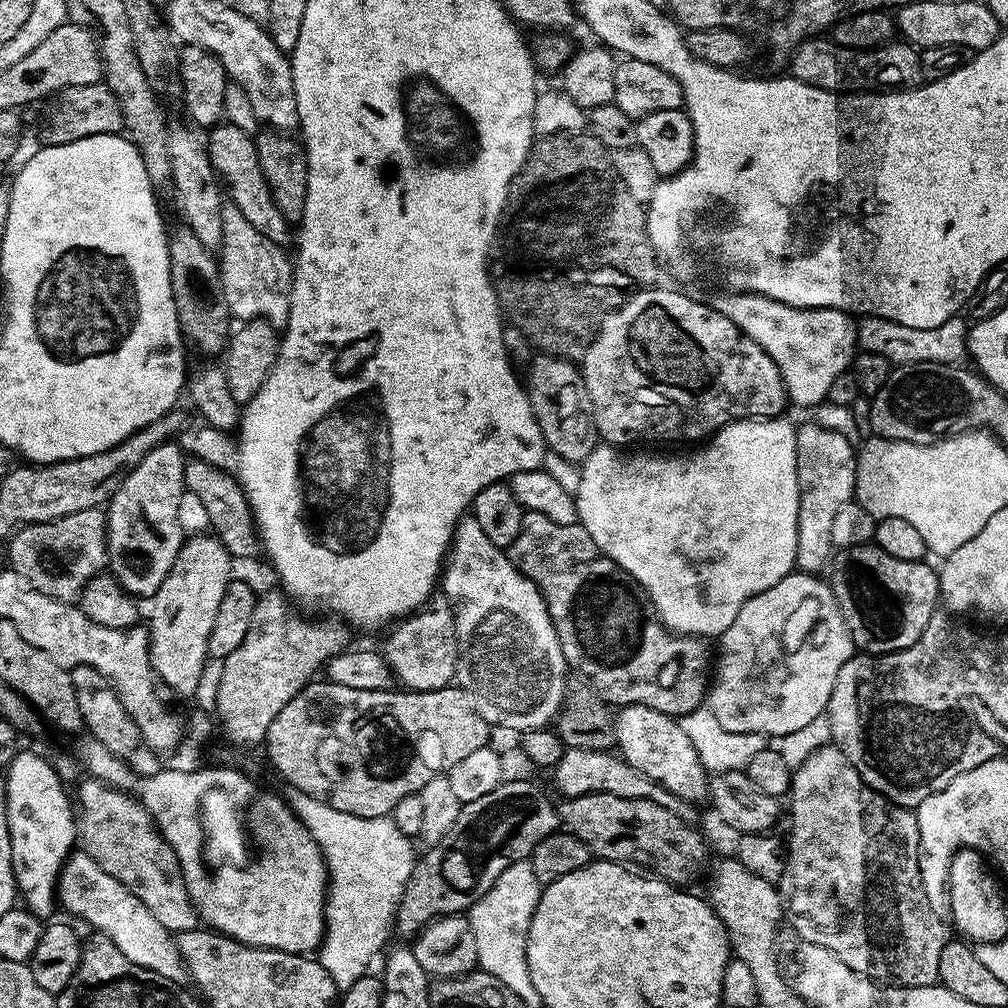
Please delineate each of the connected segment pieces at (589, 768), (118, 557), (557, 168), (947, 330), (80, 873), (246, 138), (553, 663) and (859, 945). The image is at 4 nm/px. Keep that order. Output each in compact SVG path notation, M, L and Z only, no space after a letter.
M565 747L562 758L556 764L556 767L551 769L550 776L556 783L556 788L564 798L573 796L585 796L586 794L594 794L595 792L609 792L623 800L649 800L658 806L666 806L668 812L672 812L678 818L682 818L684 823L695 825L697 805L690 800L679 800L674 794L670 794L670 790L666 790L661 784L655 784L650 778L646 778L638 770L634 770L634 766L630 766L624 760L623 756L613 754L611 751L599 752L598 750L582 750L581 748Z
M176 442L160 444L122 482L122 486L112 495L106 505L108 517L108 563L107 571L121 584L131 596L150 598L166 582L166 574L170 574L170 566L174 566L174 558L178 558L178 550L184 545L186 533L178 522L178 498L186 491L184 486L184 465L186 456L180 453Z
M588 130L559 132L553 136L539 137L528 152L524 169L512 181L508 203L504 215L500 217L498 231L490 249L490 279L495 287L496 299L500 302L507 323L520 330L532 346L537 349L540 347L541 353L565 358L583 357L584 352L592 345L592 339L598 334L598 330L608 314L616 308L621 308L632 293L657 283L656 275L660 272L659 267L661 268L658 263L658 253L648 237L648 218L645 205L636 200L634 194L630 194L630 190L626 190L626 182L622 182L622 178L618 178L618 170L614 167L614 156L609 148L602 142L598 142L598 138Z
M866 316L856 324L856 342L863 351L882 354L896 366L918 362L960 364L968 351L969 325L959 319L947 320L942 322L942 326L934 326L930 330L914 330L914 326L902 326L886 318Z
M83 850L73 851L60 871L58 904L70 915L81 916L92 930L110 938L110 942L114 942L114 946L118 946L118 950L122 950L122 954L126 954L126 958L134 962L134 966L146 966L146 970L154 970L154 974L162 974L162 978L170 978L175 984L185 983L184 960L180 956L173 933L168 932L166 926L162 926L162 922L158 922L158 918L154 918L154 914L150 914L150 910L146 910L146 906L142 906L142 902L138 902L138 898L134 898L134 894L130 894L130 890L126 890L122 882L118 882L118 878L110 878L110 874L106 874L106 870L102 870L102 866L98 866L98 862L94 862L94 858L87 856Z
M221 122L207 133L206 147L217 176L226 185L231 203L235 204L238 210L242 210L242 218L246 218L246 222L250 222L250 226L254 226L258 234L266 234L270 242L281 246L288 246L291 240L293 243L293 225L282 214L282 210L278 210L274 202L272 187L266 182L262 166L258 162L255 139L249 133L238 130L238 126Z
M465 515L464 519L456 525L455 532L452 533L452 547L446 557L446 563L442 568L442 592L448 595L447 607L452 609L454 626L456 627L456 637L458 638L458 662L456 663L455 683L464 691L470 694L478 714L489 726L496 724L500 728L516 728L517 733L528 732L532 728L549 727L556 719L556 713L560 710L560 704L564 700L564 685L566 683L566 661L562 654L562 646L558 642L558 634L552 625L552 619L548 613L546 602L542 598L540 591L527 578L512 565L512 560L508 557L505 549L494 546L490 538L486 538L486 530L478 526L475 515Z
M829 742L823 748L814 750L792 773L790 799L792 798L792 837L786 840L786 859L784 873L778 885L783 915L792 923L792 928L804 939L805 945L817 944L833 952L850 970L868 976L872 980L889 986L926 986L939 981L938 958L942 958L942 946L950 939L950 928L934 910L930 910L930 902L926 899L926 890L922 890L922 874L918 870L918 822L915 811L900 808L886 799L882 793L876 792L868 785L858 770L842 754L842 750Z

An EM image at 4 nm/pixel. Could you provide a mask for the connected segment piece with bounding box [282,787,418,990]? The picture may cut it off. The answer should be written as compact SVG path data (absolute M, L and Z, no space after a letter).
M285 787L283 791L284 803L308 827L314 842L318 842L328 867L328 899L324 902L324 943L318 949L318 959L326 974L334 978L337 989L343 990L354 986L358 978L369 975L368 963L380 951L385 951L384 943L387 942L388 935L393 935L396 908L406 890L406 882L410 882L418 852L412 849L413 841L395 825L392 818L358 818L354 814L334 810L326 806L326 802L318 802L302 794L302 790L297 788Z

